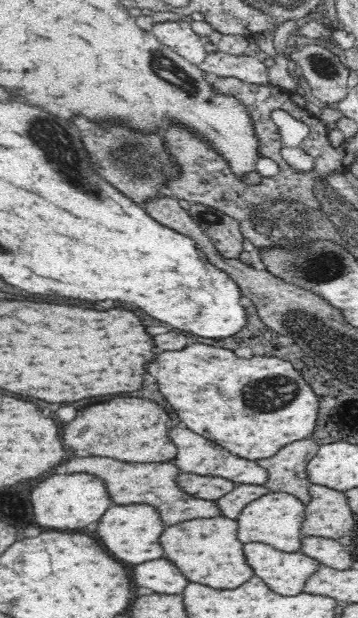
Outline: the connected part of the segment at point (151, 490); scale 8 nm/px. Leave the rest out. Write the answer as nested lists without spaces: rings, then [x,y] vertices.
[[[88,456],[88,458],[72,458],[64,466],[66,466],[66,472],[88,472],[88,474],[100,476],[108,486],[108,492],[110,492],[114,504],[122,504],[122,506],[152,504],[160,512],[160,518],[166,526],[172,526],[172,524],[178,524],[184,520],[194,520],[194,518],[216,518],[222,514],[220,508],[216,506],[216,502],[192,498],[190,494],[186,494],[176,484],[180,470],[178,470],[178,466],[174,466],[170,462],[166,462],[166,464],[124,464],[120,460]]]

